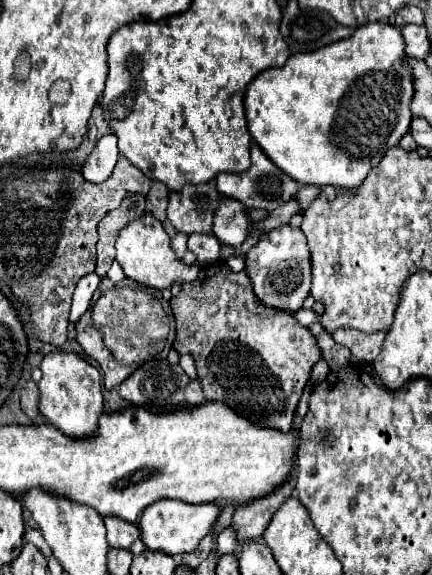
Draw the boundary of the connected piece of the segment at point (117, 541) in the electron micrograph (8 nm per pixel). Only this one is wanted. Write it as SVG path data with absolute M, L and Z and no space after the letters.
M104 517L106 523L106 531L108 531L108 545L110 547L124 547L130 549L130 545L140 539L140 531L138 525L132 525L124 519L116 519L116 517Z

